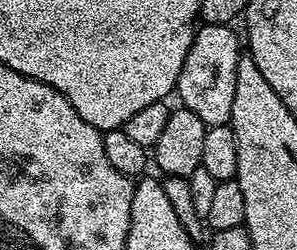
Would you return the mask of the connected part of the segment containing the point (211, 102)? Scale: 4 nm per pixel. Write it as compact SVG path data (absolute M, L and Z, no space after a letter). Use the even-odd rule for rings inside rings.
M199 25L194 31L192 48L188 48L188 56L184 56L184 68L180 68L176 98L182 101L179 103L185 109L196 112L208 128L225 126L232 116L232 99L236 96L236 64L240 57L240 34L234 29L233 25Z

